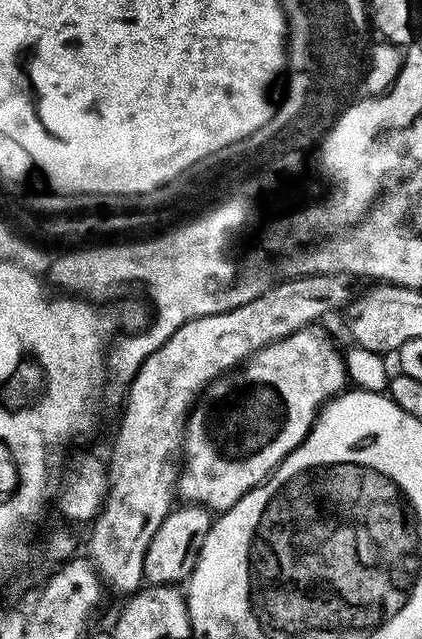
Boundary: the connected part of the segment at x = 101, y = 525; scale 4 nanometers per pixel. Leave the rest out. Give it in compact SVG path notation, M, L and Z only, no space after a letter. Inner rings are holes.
M316 274L315 276L296 276L293 278L283 279L281 282L275 283L273 288L268 289L264 294L260 294L260 298L252 298L252 302L244 302L244 306L236 306L227 312L217 312L211 316L197 316L192 322L184 322L184 326L180 326L180 330L176 330L176 334L172 334L172 338L168 338L168 342L164 342L164 346L160 346L160 350L156 350L143 363L133 380L128 386L130 394L126 398L126 413L122 416L122 421L118 424L118 437L114 440L114 453L108 456L108 471L110 473L110 489L106 491L106 501L102 503L102 509L98 511L98 515L94 517L90 528L90 553L88 559L93 564L94 569L101 576L103 585L107 589L110 588L114 592L126 592L125 594L133 594L143 587L144 581L144 554L148 550L148 542L152 542L152 538L156 538L156 530L160 530L160 522L164 522L164 518L175 507L176 501L176 485L180 475L180 453L184 448L186 438L186 421L190 414L190 409L194 407L196 401L206 391L208 385L219 376L227 375L239 367L243 362L250 359L261 350L264 346L268 346L272 342L276 342L280 338L284 338L288 334L292 334L296 330L306 328L310 324L321 321L321 316L326 316L329 312L334 312L337 308L345 309L352 299L352 291L350 292L351 277L341 276L340 274Z

